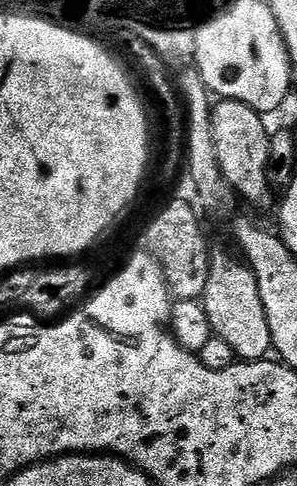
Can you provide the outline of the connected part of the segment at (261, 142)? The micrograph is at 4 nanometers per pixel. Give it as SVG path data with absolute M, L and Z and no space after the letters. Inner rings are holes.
M225 99L216 102L211 109L213 145L217 149L217 161L228 188L233 189L247 203L263 203L273 194L269 182L269 127L263 124L264 116L241 101Z

